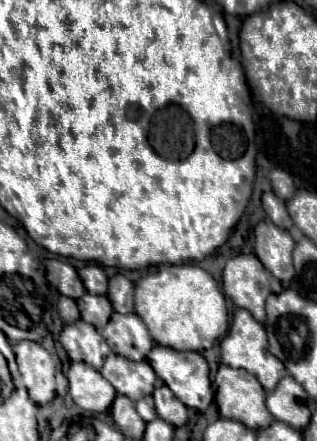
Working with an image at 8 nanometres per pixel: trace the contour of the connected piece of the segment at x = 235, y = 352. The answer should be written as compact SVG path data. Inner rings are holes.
M236 309L234 311L234 319L232 319L232 325L226 333L226 337L220 341L220 349L224 353L224 359L220 355L220 361L224 361L224 365L228 367L240 367L240 369L246 369L248 373L252 373L260 385L270 393L278 381L286 375L286 367L280 359L276 359L268 349L268 339L266 339L266 329L262 323L258 323L248 311L244 309Z

